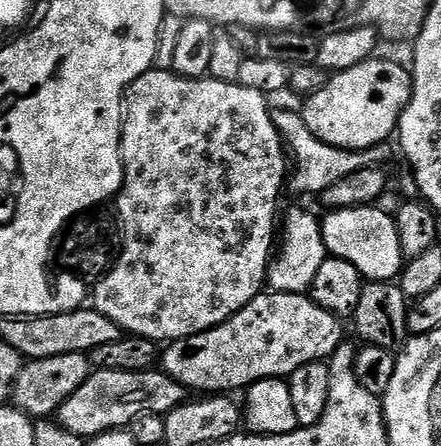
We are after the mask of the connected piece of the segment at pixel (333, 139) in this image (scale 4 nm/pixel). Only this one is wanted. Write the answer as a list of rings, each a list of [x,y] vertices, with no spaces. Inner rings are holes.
[[[378,58],[331,74],[328,85],[305,100],[306,108],[300,114],[317,139],[341,151],[370,151],[397,132],[400,117],[410,104],[412,75],[400,64]]]

